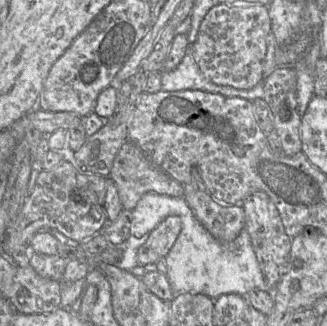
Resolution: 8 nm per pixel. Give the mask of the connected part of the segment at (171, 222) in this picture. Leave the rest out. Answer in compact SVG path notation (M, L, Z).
M179 216L166 217L149 233L145 243L138 248L137 263L142 266L153 265L160 258L165 257L174 245L181 229L182 221Z

